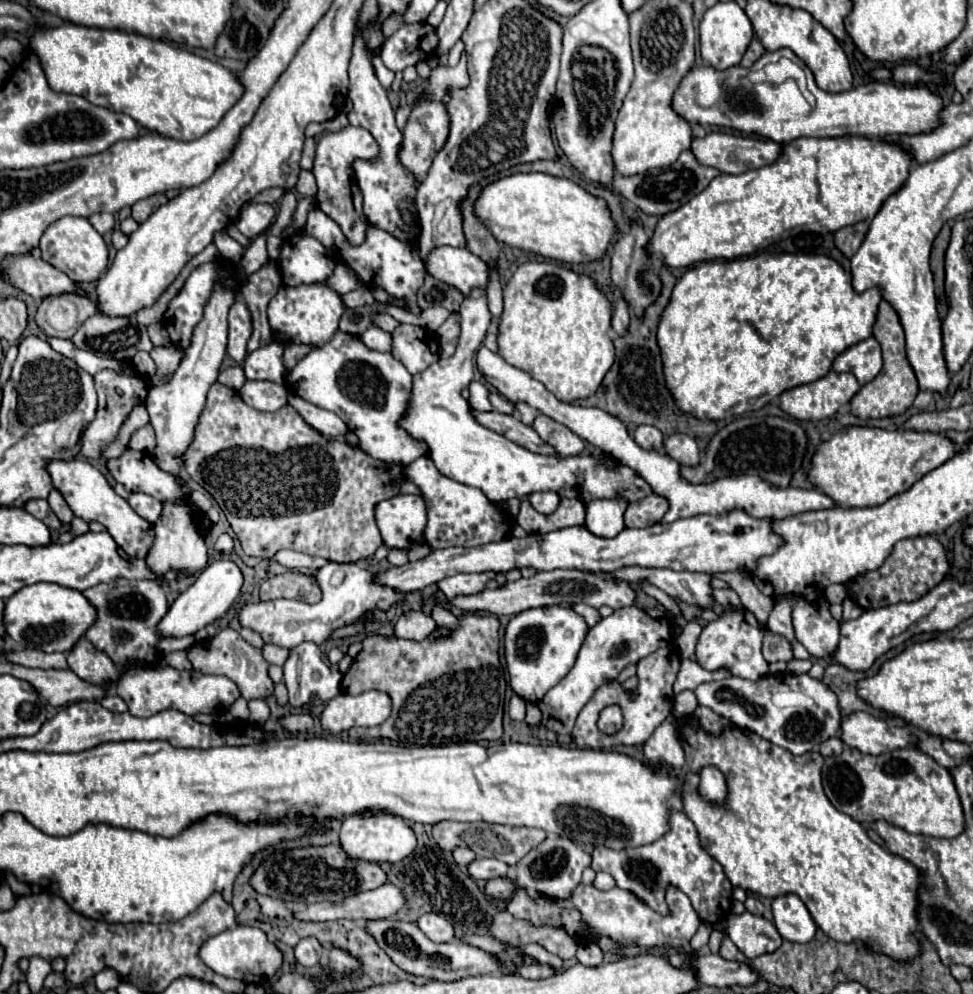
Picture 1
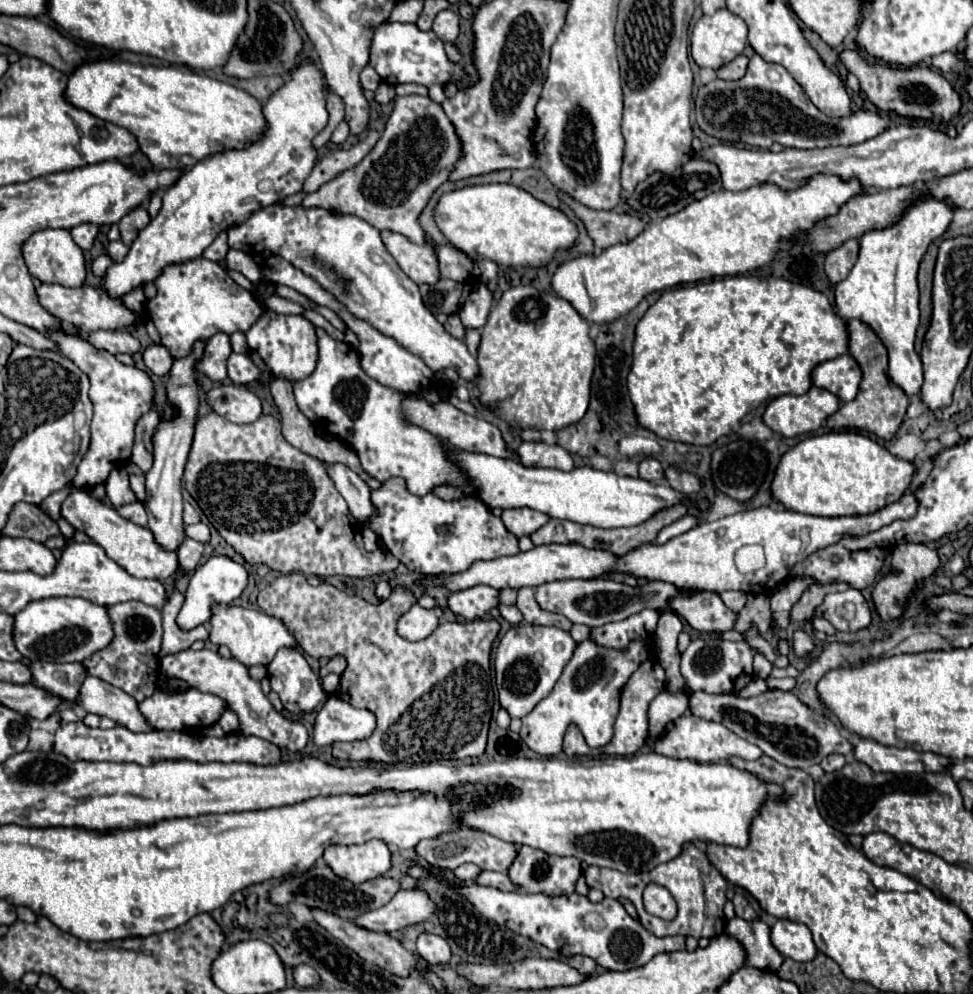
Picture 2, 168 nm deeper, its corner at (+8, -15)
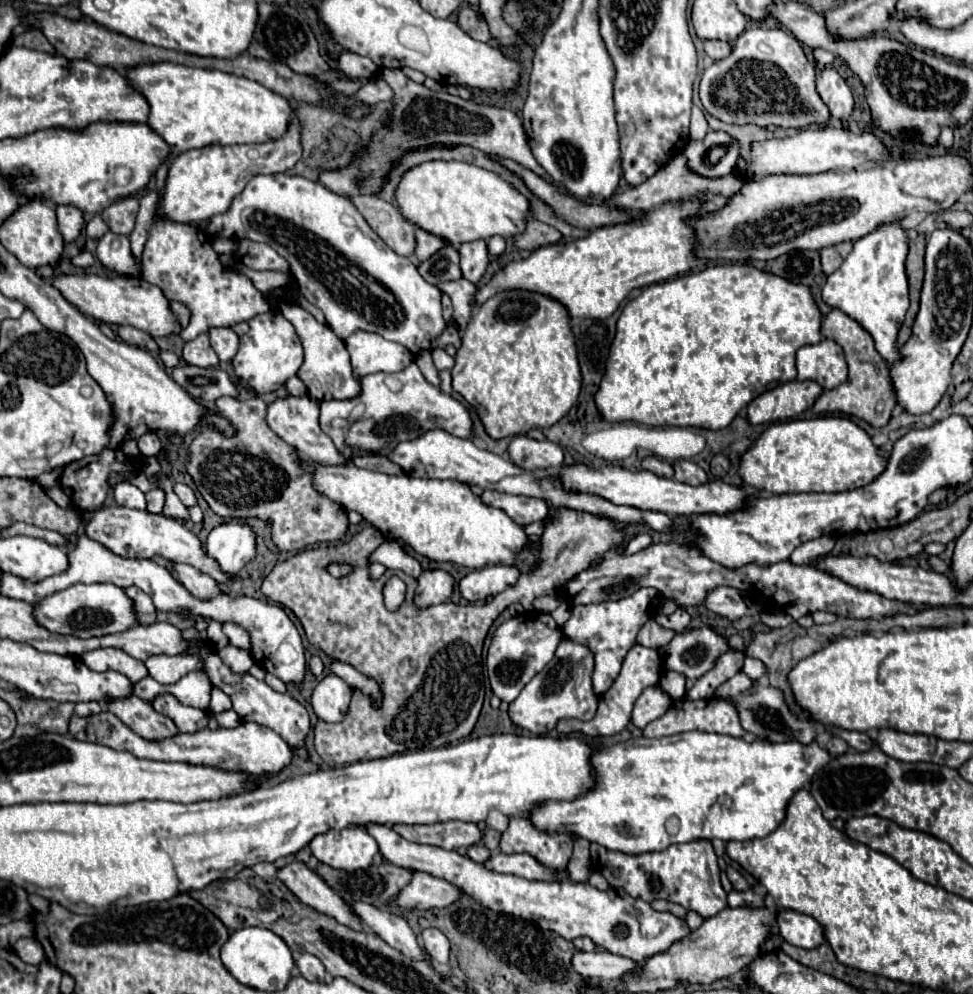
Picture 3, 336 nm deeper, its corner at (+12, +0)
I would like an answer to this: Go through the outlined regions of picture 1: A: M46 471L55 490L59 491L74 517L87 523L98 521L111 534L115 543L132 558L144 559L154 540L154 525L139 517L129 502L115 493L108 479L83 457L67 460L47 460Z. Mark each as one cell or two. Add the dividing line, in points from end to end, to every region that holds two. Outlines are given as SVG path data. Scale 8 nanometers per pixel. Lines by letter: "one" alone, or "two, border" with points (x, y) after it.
A: one

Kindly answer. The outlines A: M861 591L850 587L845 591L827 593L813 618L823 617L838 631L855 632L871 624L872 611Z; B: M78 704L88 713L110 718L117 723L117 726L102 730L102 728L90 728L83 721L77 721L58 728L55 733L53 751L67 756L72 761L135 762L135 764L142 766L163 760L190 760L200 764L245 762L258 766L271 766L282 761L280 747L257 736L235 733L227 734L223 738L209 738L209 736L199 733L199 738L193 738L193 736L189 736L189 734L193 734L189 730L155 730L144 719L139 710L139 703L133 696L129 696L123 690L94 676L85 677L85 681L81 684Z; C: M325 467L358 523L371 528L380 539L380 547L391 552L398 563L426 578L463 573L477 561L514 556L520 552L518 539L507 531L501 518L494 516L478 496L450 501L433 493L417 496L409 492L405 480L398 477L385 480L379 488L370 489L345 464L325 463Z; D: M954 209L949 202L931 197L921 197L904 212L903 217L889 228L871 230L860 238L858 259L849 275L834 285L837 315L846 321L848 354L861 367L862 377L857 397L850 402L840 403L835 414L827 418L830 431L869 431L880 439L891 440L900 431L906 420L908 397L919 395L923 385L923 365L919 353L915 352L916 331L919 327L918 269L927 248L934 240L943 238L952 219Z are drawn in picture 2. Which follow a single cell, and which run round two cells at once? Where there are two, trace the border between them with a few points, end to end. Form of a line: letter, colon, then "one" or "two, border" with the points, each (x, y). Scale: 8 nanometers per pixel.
A: one
B: two, border (117, 725), (123, 725), (137, 732), (154, 729)
C: two, border (370, 489), (369, 499), (373, 505), (374, 514), (366, 524)
D: two, border (846, 321), (852, 318), (860, 319), (877, 336), (886, 349), (888, 377), (908, 396)

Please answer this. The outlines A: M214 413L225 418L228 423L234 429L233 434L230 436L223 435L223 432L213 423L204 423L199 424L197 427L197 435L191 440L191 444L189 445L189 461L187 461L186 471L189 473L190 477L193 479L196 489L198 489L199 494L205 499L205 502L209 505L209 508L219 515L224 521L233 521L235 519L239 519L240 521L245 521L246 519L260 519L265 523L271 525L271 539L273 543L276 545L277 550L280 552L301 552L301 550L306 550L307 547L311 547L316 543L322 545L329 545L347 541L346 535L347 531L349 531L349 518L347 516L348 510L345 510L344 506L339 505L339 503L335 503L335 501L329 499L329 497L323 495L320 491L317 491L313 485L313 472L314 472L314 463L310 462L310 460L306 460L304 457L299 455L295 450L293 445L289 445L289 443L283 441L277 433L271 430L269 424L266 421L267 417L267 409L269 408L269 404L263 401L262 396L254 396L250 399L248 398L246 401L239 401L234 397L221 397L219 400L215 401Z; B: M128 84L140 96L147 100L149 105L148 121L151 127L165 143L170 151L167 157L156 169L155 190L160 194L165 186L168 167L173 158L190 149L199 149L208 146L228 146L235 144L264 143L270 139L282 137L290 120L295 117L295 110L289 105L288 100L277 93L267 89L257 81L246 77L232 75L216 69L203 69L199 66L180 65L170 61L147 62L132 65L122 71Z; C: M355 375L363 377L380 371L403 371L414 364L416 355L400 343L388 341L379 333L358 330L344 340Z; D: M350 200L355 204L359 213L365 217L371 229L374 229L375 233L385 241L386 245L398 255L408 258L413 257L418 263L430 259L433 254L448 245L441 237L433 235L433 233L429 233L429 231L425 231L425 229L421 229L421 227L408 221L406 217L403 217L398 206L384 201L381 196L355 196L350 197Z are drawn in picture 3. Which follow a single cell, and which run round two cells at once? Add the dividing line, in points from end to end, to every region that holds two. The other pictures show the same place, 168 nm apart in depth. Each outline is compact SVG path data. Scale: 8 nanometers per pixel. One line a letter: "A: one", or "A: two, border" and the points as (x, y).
A: one
B: one
C: one
D: two, border (416, 226), (416, 247), (413, 256)

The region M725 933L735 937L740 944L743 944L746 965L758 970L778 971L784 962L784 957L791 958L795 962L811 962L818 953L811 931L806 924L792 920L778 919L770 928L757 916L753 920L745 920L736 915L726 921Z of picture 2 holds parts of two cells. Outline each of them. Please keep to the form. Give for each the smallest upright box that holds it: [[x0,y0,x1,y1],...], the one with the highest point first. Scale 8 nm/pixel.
[[725,915,784,971],[770,919,818,963]]

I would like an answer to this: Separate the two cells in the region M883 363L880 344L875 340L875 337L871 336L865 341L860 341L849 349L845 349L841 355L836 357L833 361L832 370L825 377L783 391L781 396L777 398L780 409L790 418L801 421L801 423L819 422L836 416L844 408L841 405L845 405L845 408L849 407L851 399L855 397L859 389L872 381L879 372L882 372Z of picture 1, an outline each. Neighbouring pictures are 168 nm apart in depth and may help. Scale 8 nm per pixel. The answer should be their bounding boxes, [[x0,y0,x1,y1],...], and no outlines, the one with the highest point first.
[[832,336,883,386],[777,370,862,423]]

